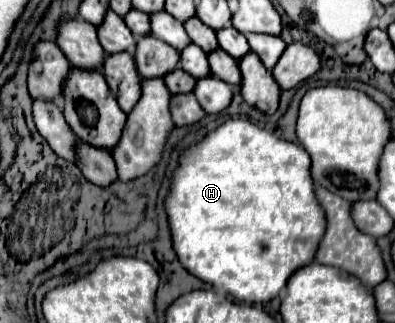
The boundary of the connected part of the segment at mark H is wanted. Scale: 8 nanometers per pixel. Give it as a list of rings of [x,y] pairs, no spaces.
[[[243,119],[221,123],[181,153],[163,205],[173,251],[185,271],[245,305],[267,303],[285,287],[293,269],[311,263],[325,229],[309,177],[309,155],[297,143],[283,141]]]

